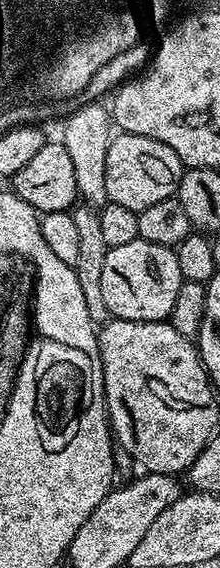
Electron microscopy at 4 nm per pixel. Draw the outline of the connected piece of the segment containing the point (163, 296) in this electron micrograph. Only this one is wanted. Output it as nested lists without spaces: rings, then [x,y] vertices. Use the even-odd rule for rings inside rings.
[[[144,239],[129,241],[129,245],[117,245],[107,248],[105,265],[101,269],[101,297],[105,297],[108,312],[116,319],[129,321],[149,321],[157,323],[166,320],[173,309],[173,301],[177,301],[177,289],[184,283],[181,269],[177,266],[174,250],[161,245],[153,245]]]

